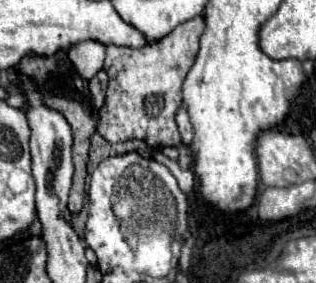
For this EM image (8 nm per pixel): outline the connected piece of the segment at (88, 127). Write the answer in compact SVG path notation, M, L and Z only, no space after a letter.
M57 51L53 55L37 55L37 53L29 53L21 59L19 63L19 71L33 77L41 87L39 91L43 93L43 99L49 107L61 111L65 115L65 119L69 121L71 129L73 129L73 163L75 163L75 175L73 175L73 187L69 193L69 211L71 213L79 213L83 207L83 199L85 199L85 179L87 179L87 151L89 151L89 139L95 133L95 113L93 113L93 99L91 93L87 89L87 81L81 79L81 75L75 71L75 67L71 65L69 57L65 51Z

